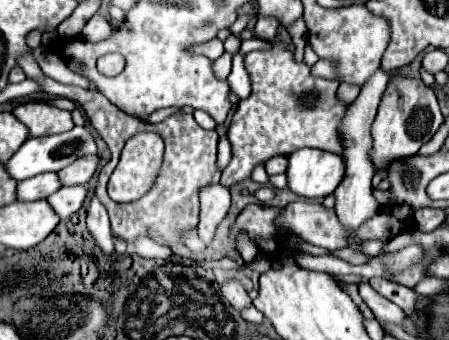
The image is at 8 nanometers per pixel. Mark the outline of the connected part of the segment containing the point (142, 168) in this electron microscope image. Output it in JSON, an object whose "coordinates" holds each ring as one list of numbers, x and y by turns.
{"coordinates":[[142,132,128,140,126,150,122,150,122,160,118,162,114,174,108,182,108,194,114,202,134,202,144,196,144,192,150,190,152,182,156,180,156,174,160,174,162,158,164,158,164,142,158,138,158,134]]}

